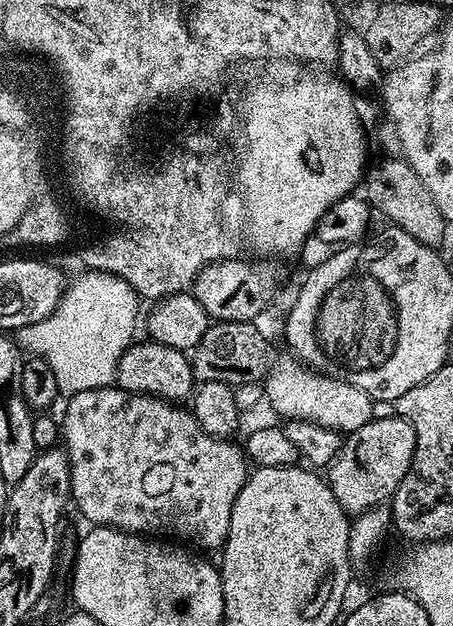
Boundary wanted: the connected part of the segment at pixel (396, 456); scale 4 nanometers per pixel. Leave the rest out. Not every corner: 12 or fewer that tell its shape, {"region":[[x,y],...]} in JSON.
{"region":[[396,414],[348,433],[327,469],[353,518],[392,501],[415,454]]}

